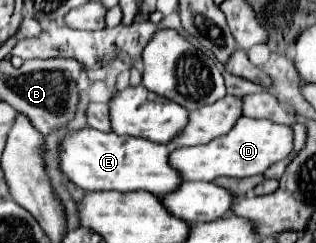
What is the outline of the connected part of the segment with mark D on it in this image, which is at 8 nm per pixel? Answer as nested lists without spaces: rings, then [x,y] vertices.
[[[241,117],[227,135],[221,135],[205,145],[181,147],[171,151],[169,163],[183,181],[215,181],[217,177],[251,177],[263,173],[269,165],[287,157],[293,149],[293,131],[287,125],[277,125],[263,119]]]

